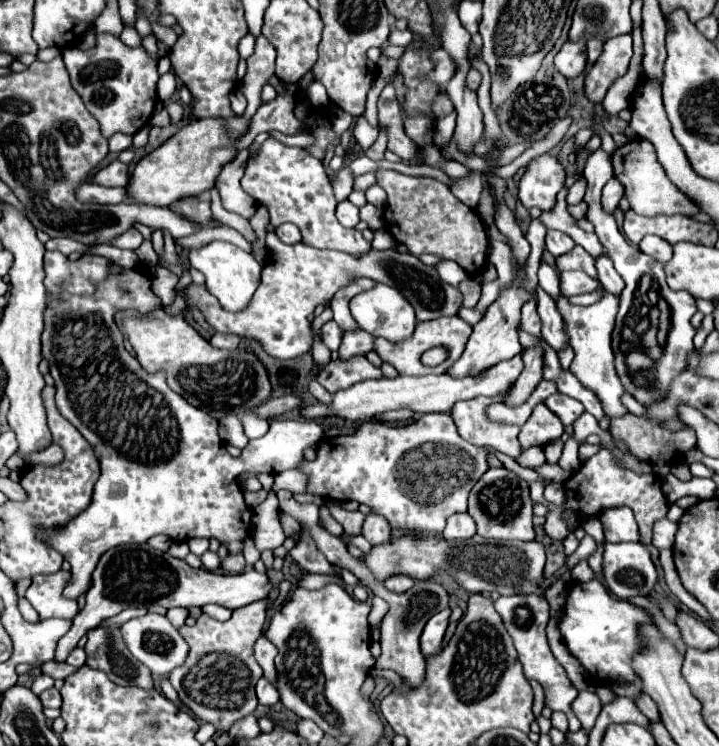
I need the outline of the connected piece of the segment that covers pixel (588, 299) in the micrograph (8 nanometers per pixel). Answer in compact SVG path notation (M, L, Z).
M598 287L592 293L576 295L569 297L568 299L570 303L572 303L573 305L588 306L600 300L602 296L601 292L602 292L602 287Z

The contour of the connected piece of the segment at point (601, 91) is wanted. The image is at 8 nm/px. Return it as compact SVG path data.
M618 35L604 43L604 51L586 75L586 95L592 103L600 103L614 83L614 79L626 75L632 59L632 35Z

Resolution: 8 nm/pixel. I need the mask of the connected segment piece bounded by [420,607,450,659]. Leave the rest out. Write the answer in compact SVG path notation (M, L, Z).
M450 607L442 609L440 613L436 613L424 627L422 637L420 637L420 647L422 647L422 655L428 659L430 655L436 655L438 651L442 651L442 639L446 633L450 621Z

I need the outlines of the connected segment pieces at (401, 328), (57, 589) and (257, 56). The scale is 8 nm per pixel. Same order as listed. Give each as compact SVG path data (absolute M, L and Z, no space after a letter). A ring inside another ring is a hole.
M378 283L370 291L356 295L350 301L350 311L352 311L352 317L356 319L356 323L364 331L368 331L374 337L384 337L384 339L394 341L394 343L408 339L414 333L414 327L416 327L416 315L414 315L412 305L404 299L404 295L400 291L396 291L394 287L382 285L382 283Z
M62 569L50 575L34 575L32 585L26 591L26 599L38 611L40 619L50 619L50 617L74 619L74 615L78 613L78 603L62 597L68 579L70 575L66 577Z
M260 35L256 37L256 51L248 61L248 71L242 79L242 93L248 99L248 107L244 111L244 117L250 119L258 107L262 105L262 87L268 83L268 79L274 75L274 61L276 61L276 51L270 45L270 41Z

